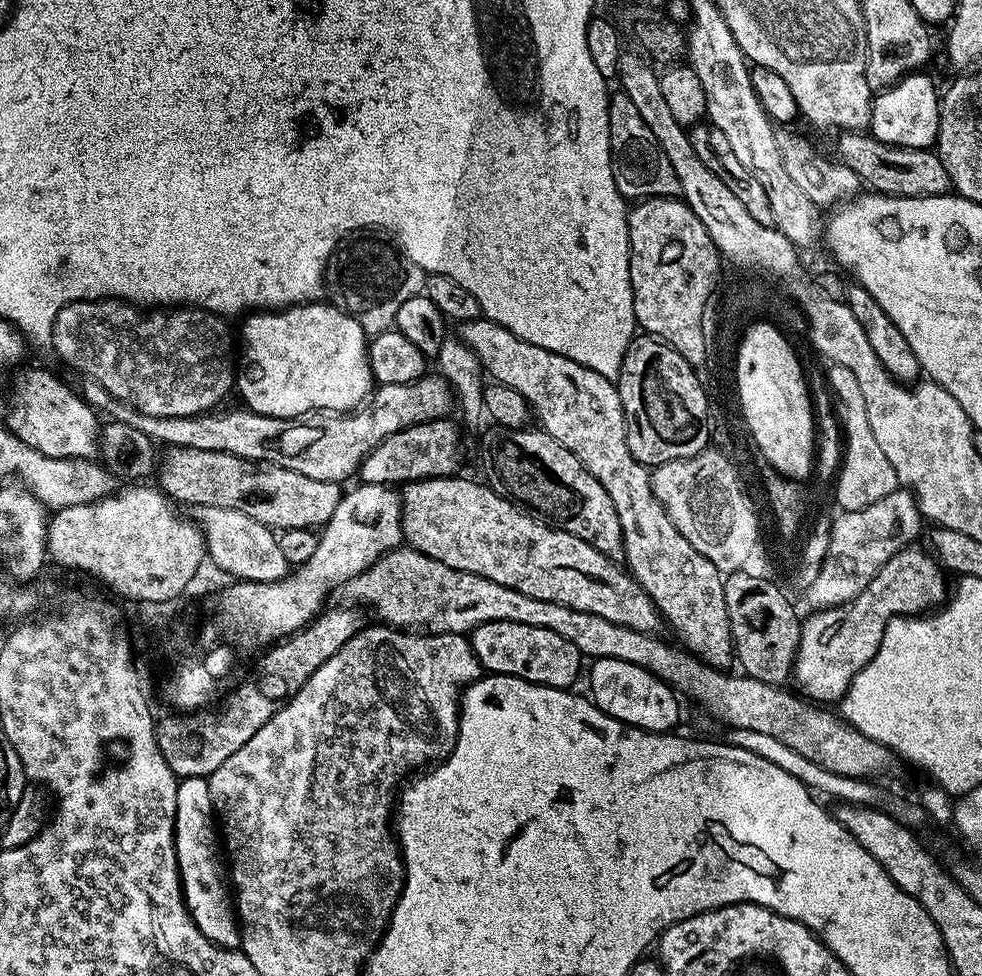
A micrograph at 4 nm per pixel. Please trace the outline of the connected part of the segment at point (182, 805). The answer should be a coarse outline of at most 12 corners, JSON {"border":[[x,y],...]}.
{"border":[[177,783],[176,861],[192,921],[240,948],[210,786]]}

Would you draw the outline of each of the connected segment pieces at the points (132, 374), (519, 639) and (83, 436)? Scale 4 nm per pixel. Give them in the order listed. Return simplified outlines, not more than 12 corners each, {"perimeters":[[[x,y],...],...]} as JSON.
{"perimeters":[[[204,308],[58,310],[50,345],[115,401],[199,416],[234,388]],[[482,622],[481,669],[568,690],[582,653],[554,630]],[[44,368],[12,380],[6,427],[52,458],[91,460],[101,421]]]}

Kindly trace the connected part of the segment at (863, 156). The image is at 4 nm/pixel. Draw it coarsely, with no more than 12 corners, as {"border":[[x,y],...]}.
{"border":[[863,131],[836,140],[839,163],[885,196],[942,196],[950,174],[935,151]]}

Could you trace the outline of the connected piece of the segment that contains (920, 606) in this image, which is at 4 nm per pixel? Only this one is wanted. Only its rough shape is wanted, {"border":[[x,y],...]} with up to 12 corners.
{"border":[[931,551],[894,554],[850,602],[801,623],[799,695],[843,700],[895,616],[945,603]]}

